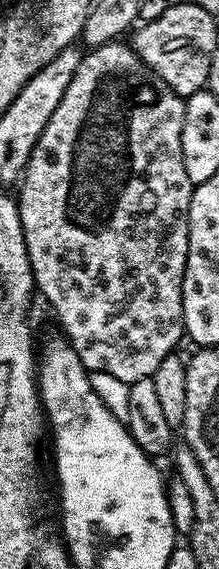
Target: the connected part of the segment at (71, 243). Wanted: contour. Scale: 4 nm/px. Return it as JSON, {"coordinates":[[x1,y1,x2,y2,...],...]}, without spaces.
{"coordinates":[[115,40,90,48,81,58,75,79,71,79,67,91,63,91,59,107,55,107,51,119,47,119,47,127,43,127,43,135,39,135,39,143,35,143,35,151,31,151,25,175,19,182,21,197,18,196,16,202,23,223,27,255,31,259,36,292,40,296,42,293,46,303,53,308,53,313,65,332,64,340,75,351,75,355,79,355,83,367,90,373,115,375,115,379,130,383,152,377,159,363,172,354,177,349,176,345,185,337,183,275,189,254,189,208,195,187,191,179,187,179,187,167,183,167,181,136,184,114,185,98,179,96,158,73,151,71,151,67,141,62,141,56,133,50,132,44]]}

